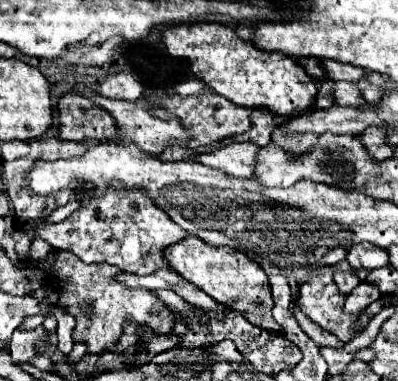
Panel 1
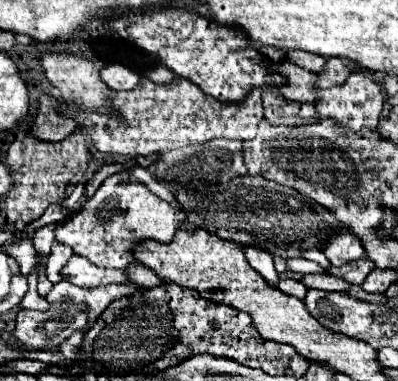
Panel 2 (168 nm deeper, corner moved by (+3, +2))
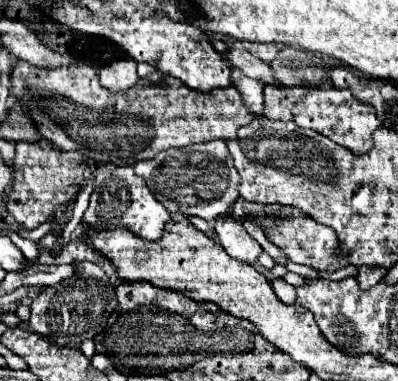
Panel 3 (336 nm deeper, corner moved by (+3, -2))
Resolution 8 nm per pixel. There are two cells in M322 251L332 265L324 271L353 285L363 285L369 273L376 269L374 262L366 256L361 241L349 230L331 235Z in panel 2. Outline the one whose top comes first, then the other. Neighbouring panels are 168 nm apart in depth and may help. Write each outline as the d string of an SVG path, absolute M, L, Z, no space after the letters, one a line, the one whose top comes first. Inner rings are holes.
M343 229L340 233L331 235L322 248L329 263L335 267L342 267L348 261L366 256L365 248L361 241L349 230Z
M364 256L357 258L356 261L348 261L342 267L327 267L324 271L328 275L334 275L341 280L360 286L374 269L376 269L374 262L368 256Z

